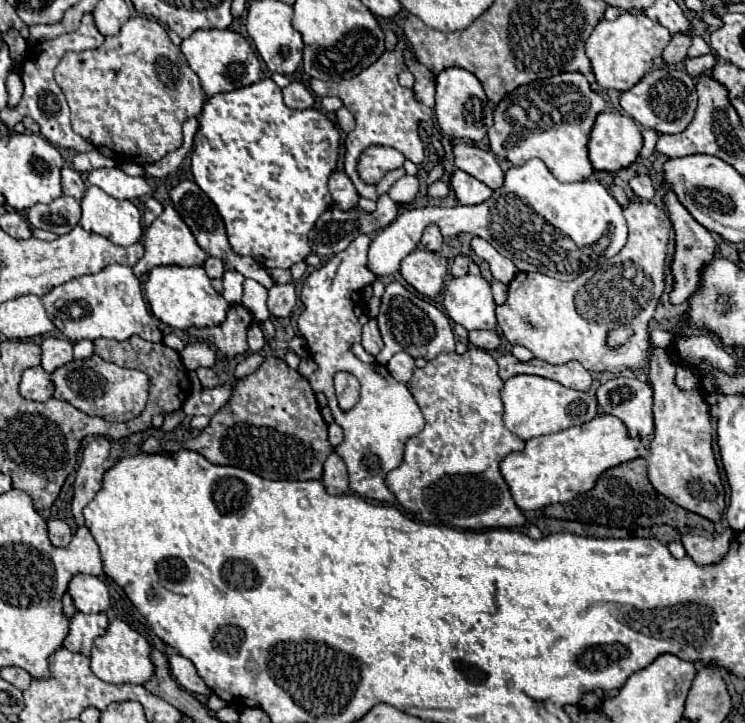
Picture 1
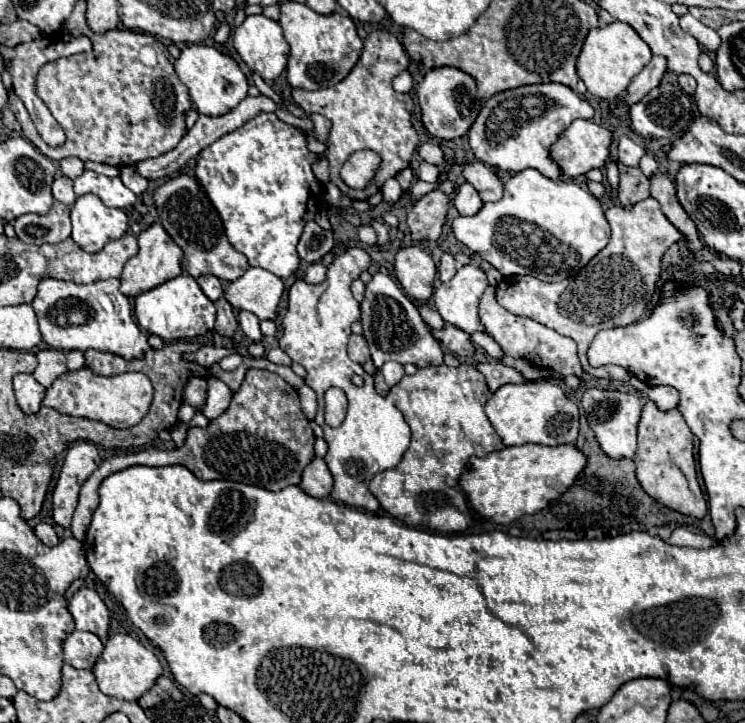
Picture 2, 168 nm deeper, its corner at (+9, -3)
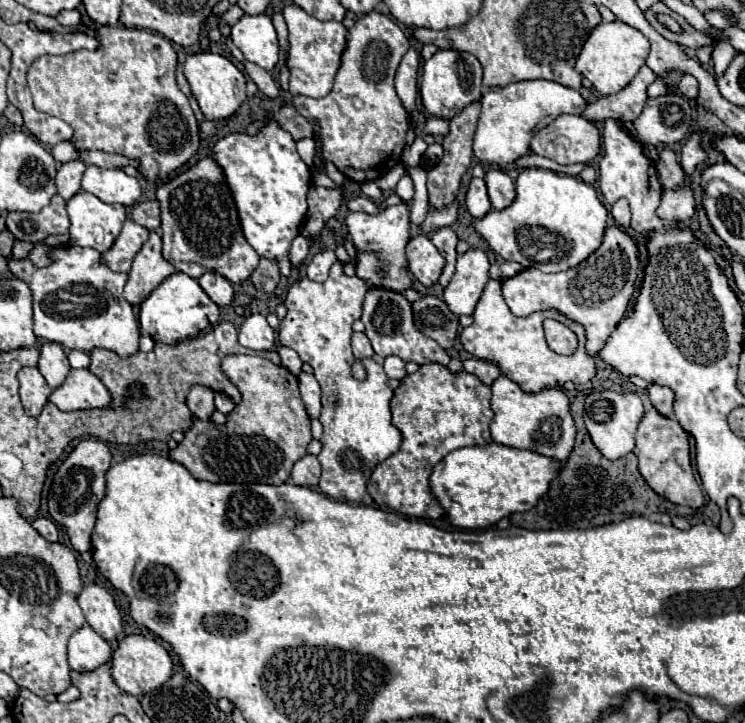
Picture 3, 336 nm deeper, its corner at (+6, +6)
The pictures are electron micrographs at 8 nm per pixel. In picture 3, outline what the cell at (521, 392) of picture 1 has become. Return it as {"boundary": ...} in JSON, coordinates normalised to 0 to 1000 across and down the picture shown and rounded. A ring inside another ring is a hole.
{"boundary":[[[668,520],[660,537],[660,567],[663,581],[658,586],[660,609],[668,614],[690,617],[690,620],[709,620],[746,636],[760,636],[770,617],[773,589],[765,573],[765,556],[754,537],[730,537],[725,542],[703,542],[693,528],[682,520]]]}

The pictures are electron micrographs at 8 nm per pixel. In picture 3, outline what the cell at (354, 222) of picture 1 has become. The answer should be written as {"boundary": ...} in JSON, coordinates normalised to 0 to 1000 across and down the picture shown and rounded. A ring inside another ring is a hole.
{"boundary":[[[400,324],[400,326],[395,329],[395,335],[392,335],[392,343],[389,343],[389,362],[392,362],[395,368],[405,365],[408,357],[413,354],[419,337],[421,337],[421,332],[419,332],[416,326],[411,326],[411,324]]]}

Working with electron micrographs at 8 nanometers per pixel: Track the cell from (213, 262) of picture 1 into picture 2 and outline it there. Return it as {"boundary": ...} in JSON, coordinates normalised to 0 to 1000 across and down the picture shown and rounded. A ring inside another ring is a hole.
{"boundary":[[[286,380],[267,383],[264,391],[267,391],[267,397],[272,400],[272,405],[275,405],[283,416],[291,416],[291,414],[299,411],[299,394],[297,394],[297,389],[294,389],[291,383],[286,383]]]}

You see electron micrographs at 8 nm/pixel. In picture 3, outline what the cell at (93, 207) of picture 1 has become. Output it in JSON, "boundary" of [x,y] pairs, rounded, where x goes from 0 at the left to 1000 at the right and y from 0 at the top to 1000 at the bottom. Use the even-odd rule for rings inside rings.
{"boundary":[[[105,266],[89,282],[94,299],[94,337],[142,349],[164,318],[169,288],[140,282],[118,266]]]}

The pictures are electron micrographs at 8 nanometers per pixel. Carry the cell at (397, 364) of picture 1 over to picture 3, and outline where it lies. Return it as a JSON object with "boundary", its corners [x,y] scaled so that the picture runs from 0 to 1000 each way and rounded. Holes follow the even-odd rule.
{"boundary":[[[521,492],[515,498],[515,515],[521,523],[534,523],[540,526],[545,520],[545,512],[542,512],[542,498],[540,495],[532,495],[532,492]]]}

